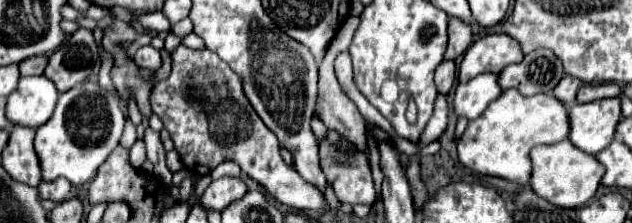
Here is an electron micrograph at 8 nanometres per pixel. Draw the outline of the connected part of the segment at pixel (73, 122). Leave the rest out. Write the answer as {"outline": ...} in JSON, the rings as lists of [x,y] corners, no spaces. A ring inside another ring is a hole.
{"outline":[[[87,80],[87,82],[81,82],[79,86],[73,86],[71,90],[63,92],[63,94],[59,94],[57,108],[55,108],[53,116],[49,118],[49,122],[39,126],[37,134],[35,134],[35,152],[41,162],[43,180],[55,180],[55,178],[63,176],[73,186],[87,184],[91,178],[95,178],[99,166],[109,158],[111,150],[115,150],[115,146],[119,146],[123,126],[125,126],[125,114],[119,106],[119,98],[113,96],[111,92],[99,88],[97,82]]]}

